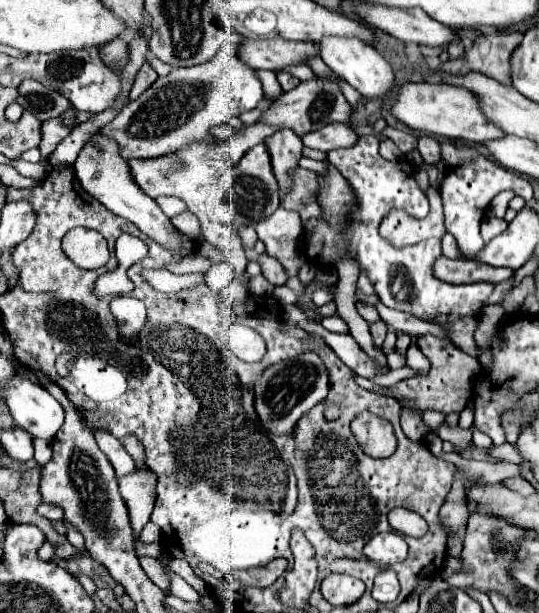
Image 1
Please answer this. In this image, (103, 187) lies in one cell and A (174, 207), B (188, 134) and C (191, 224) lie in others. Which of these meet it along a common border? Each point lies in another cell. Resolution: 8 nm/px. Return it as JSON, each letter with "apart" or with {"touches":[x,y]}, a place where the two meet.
{"A":{"touches":[161,209]},"B":{"touches":[117,144]},"C":{"touches":[173,223]}}

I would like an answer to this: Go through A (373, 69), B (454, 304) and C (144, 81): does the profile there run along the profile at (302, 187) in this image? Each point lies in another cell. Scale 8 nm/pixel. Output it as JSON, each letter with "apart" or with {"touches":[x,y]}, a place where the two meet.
{"A":"apart","B":{"touches":[304,198]},"C":"apart"}

